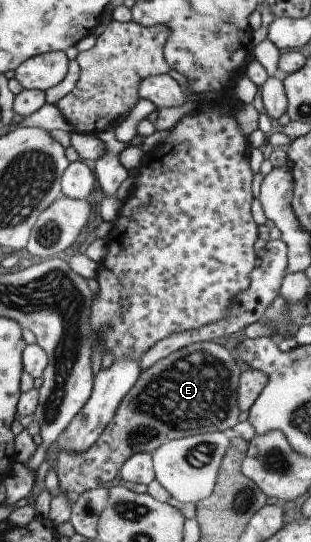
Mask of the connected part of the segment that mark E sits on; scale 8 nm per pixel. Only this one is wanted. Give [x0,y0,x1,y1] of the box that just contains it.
[55,342,240,505]

